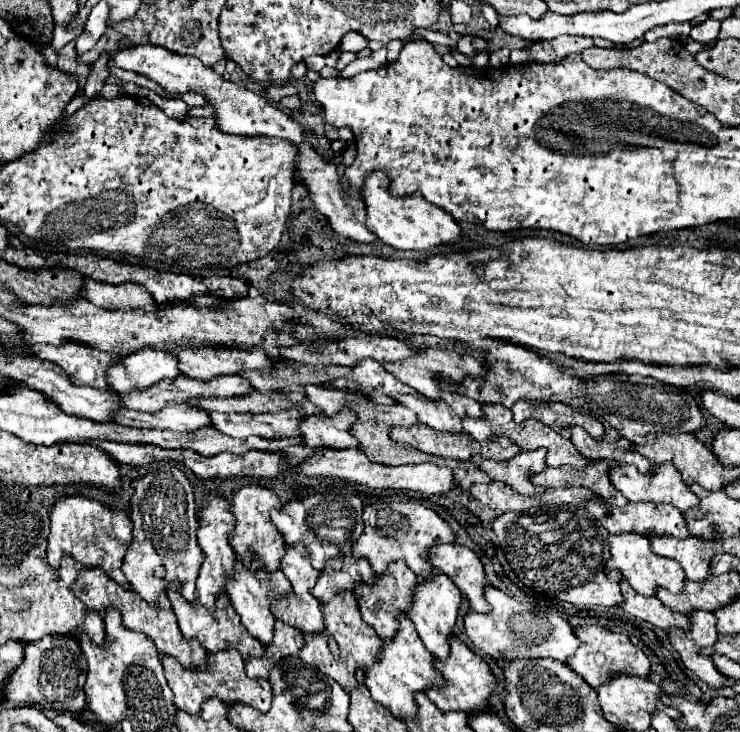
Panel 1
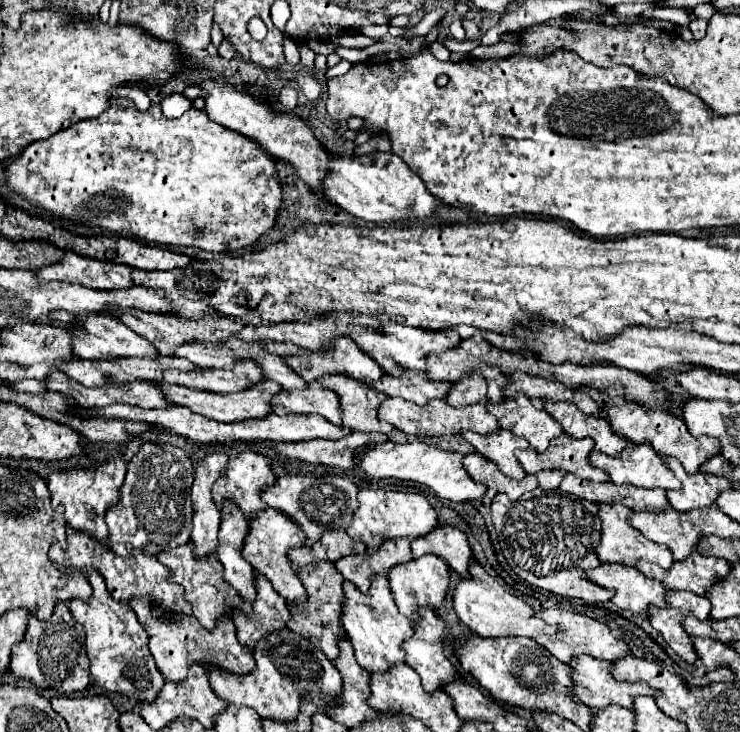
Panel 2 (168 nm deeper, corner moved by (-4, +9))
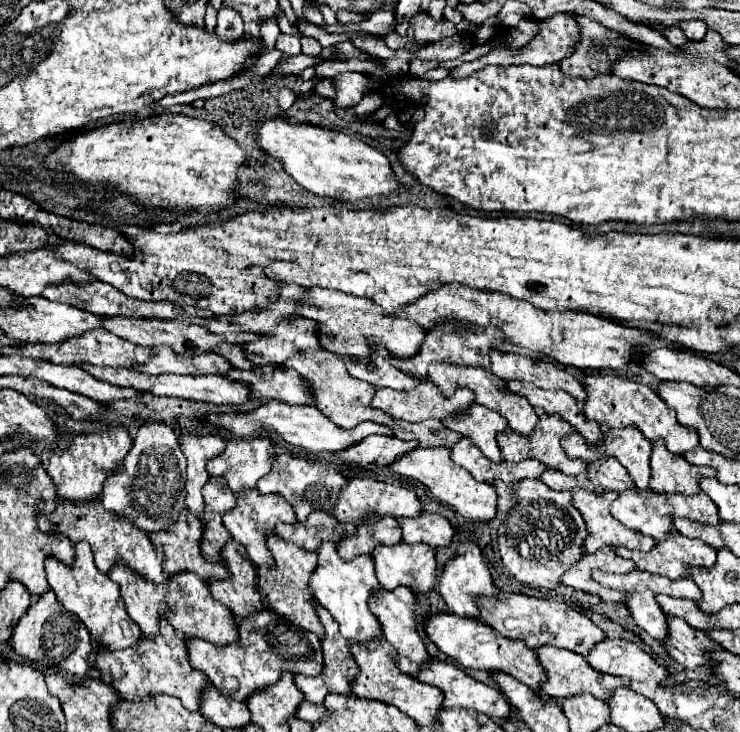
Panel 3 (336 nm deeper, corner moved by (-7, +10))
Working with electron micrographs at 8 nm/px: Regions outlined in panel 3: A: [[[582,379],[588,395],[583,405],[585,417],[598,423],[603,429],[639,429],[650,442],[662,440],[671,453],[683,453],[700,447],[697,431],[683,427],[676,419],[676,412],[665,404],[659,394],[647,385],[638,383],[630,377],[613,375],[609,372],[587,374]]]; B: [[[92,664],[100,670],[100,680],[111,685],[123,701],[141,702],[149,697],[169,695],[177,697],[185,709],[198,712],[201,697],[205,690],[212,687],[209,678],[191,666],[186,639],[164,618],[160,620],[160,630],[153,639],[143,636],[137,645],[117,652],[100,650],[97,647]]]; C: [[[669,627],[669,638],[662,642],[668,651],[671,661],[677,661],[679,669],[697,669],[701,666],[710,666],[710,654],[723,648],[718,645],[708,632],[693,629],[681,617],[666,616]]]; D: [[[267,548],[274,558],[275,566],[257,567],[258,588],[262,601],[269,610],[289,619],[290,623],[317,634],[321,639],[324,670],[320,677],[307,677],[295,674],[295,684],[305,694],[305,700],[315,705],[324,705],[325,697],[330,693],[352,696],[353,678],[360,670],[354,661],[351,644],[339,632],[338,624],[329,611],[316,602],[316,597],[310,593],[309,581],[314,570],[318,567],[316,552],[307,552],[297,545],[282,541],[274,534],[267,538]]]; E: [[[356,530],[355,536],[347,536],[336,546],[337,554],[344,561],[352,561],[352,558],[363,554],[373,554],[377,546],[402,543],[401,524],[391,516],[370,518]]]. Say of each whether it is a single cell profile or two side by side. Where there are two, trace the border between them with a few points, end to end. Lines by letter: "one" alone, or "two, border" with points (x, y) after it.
A: one
B: one
C: one
D: two, border (317, 603), (315, 610), (323, 629), (321, 639)
E: one

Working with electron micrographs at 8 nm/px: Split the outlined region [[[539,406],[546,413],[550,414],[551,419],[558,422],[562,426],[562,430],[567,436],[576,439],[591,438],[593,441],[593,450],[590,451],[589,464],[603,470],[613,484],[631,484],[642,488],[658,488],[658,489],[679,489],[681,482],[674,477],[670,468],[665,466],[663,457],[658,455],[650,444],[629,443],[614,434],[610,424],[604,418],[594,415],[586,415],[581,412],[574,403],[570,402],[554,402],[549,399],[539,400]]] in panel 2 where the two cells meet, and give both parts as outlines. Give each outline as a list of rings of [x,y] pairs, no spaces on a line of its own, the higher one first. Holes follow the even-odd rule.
[[[541,399],[539,406],[550,414],[551,419],[558,422],[559,426],[562,426],[567,436],[576,439],[591,438],[593,449],[597,452],[618,456],[629,444],[629,441],[614,434],[609,422],[604,418],[600,418],[598,414],[586,415],[574,403]]]
[[[646,442],[643,444],[629,443],[618,456],[608,456],[593,449],[590,451],[589,464],[603,470],[613,484],[631,484],[642,488],[664,489],[665,491],[681,487],[678,478],[675,478],[670,468],[665,466],[663,457],[658,455],[654,448]]]

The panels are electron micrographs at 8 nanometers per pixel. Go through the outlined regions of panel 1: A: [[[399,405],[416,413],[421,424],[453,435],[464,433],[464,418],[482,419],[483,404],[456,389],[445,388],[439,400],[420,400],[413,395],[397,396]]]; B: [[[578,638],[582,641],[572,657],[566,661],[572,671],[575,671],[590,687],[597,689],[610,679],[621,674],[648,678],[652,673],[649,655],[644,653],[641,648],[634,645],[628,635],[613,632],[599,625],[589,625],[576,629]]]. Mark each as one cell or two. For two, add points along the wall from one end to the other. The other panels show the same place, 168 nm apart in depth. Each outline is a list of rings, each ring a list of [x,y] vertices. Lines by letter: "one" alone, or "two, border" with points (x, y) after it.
A: one
B: one

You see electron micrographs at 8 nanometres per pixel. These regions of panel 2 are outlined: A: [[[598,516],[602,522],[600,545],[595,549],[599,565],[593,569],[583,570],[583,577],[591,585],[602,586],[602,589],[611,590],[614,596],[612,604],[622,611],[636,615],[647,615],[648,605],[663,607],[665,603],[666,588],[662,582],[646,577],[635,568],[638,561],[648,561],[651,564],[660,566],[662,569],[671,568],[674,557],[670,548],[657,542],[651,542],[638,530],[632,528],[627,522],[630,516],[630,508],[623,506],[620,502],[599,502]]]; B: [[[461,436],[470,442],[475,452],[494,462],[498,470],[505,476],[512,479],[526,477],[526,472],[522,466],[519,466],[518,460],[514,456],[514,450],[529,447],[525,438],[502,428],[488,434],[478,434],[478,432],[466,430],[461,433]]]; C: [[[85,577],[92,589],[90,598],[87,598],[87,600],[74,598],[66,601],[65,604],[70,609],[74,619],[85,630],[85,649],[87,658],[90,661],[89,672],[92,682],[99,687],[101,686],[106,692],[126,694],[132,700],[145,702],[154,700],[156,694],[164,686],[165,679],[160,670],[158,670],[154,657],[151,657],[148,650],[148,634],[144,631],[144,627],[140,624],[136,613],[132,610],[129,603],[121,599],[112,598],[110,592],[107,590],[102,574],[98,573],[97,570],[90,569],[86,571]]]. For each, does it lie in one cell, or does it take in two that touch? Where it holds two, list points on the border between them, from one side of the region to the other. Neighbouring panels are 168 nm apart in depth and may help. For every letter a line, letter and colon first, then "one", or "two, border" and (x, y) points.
A: two, border (599, 563), (621, 561), (634, 567)
B: one
C: one

